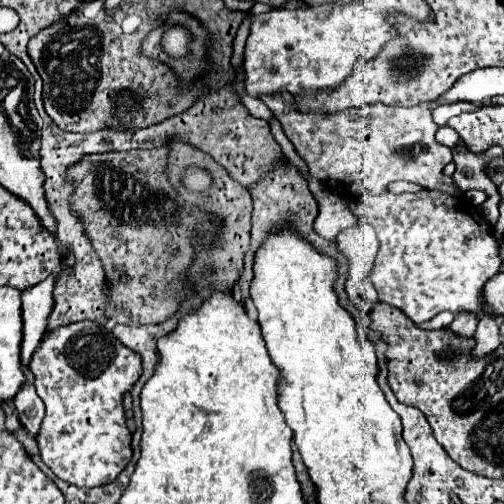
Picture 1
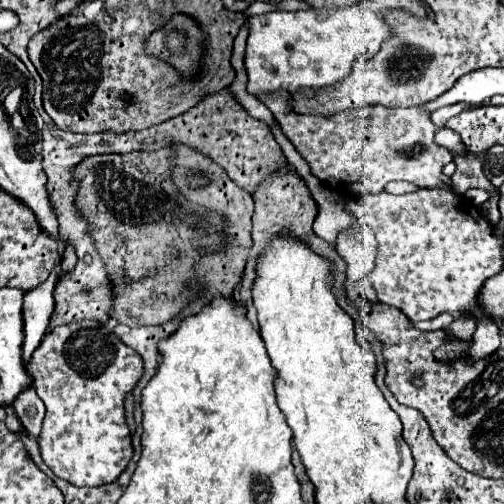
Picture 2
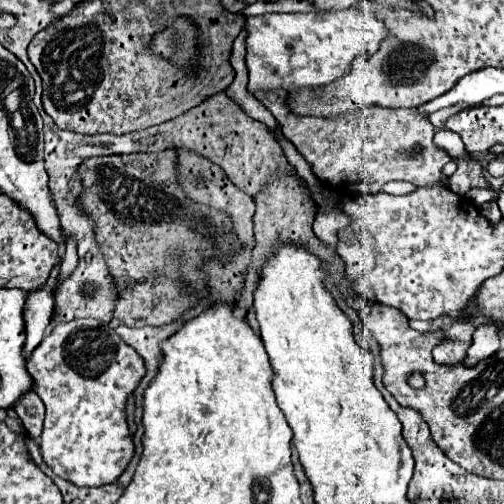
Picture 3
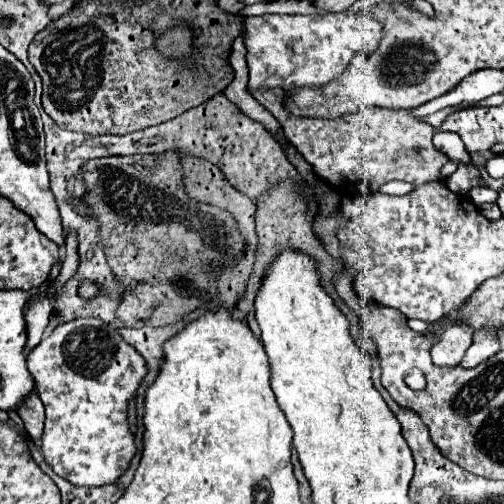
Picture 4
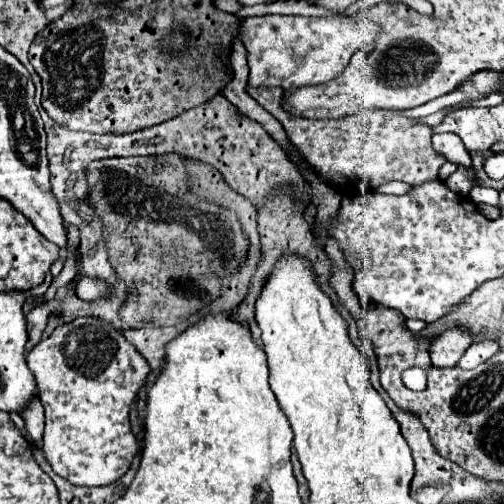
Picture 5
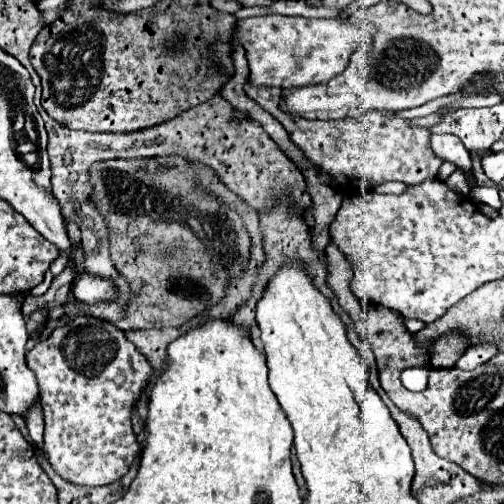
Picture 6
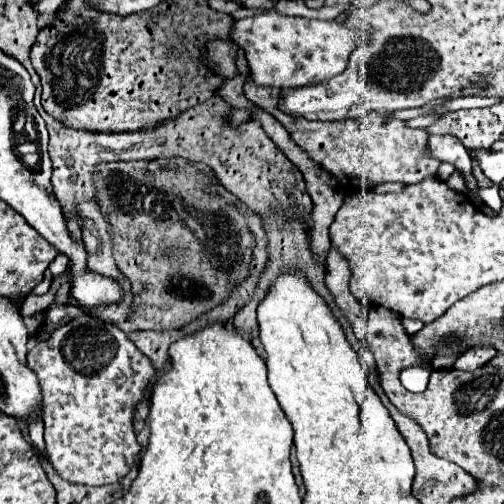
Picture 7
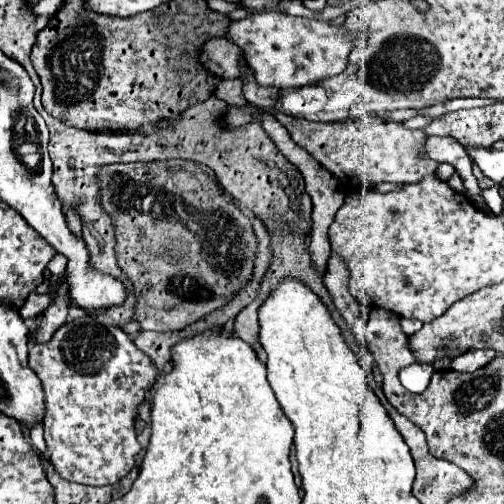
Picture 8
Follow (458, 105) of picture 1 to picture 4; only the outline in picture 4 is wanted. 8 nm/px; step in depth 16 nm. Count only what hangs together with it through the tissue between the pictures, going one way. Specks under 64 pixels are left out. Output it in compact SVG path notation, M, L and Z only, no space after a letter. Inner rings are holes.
M460 104L460 106L450 106L450 108L442 108L442 110L438 110L438 112L434 112L434 114L430 114L428 118L426 118L426 122L430 122L430 124L434 124L434 128L438 128L438 126L442 126L444 124L444 120L452 114L452 112L458 112L458 110L462 110L464 106Z

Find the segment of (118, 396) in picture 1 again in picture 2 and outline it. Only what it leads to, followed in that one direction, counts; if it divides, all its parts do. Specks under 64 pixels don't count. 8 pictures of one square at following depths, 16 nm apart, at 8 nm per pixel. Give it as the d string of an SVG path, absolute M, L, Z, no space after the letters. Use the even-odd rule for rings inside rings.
M78 320L54 328L45 336L28 362L34 388L46 404L46 418L40 432L40 454L44 464L62 480L74 486L102 486L114 482L132 458L132 436L124 418L124 396L132 392L142 376L142 358L122 344L114 332L96 320Z

